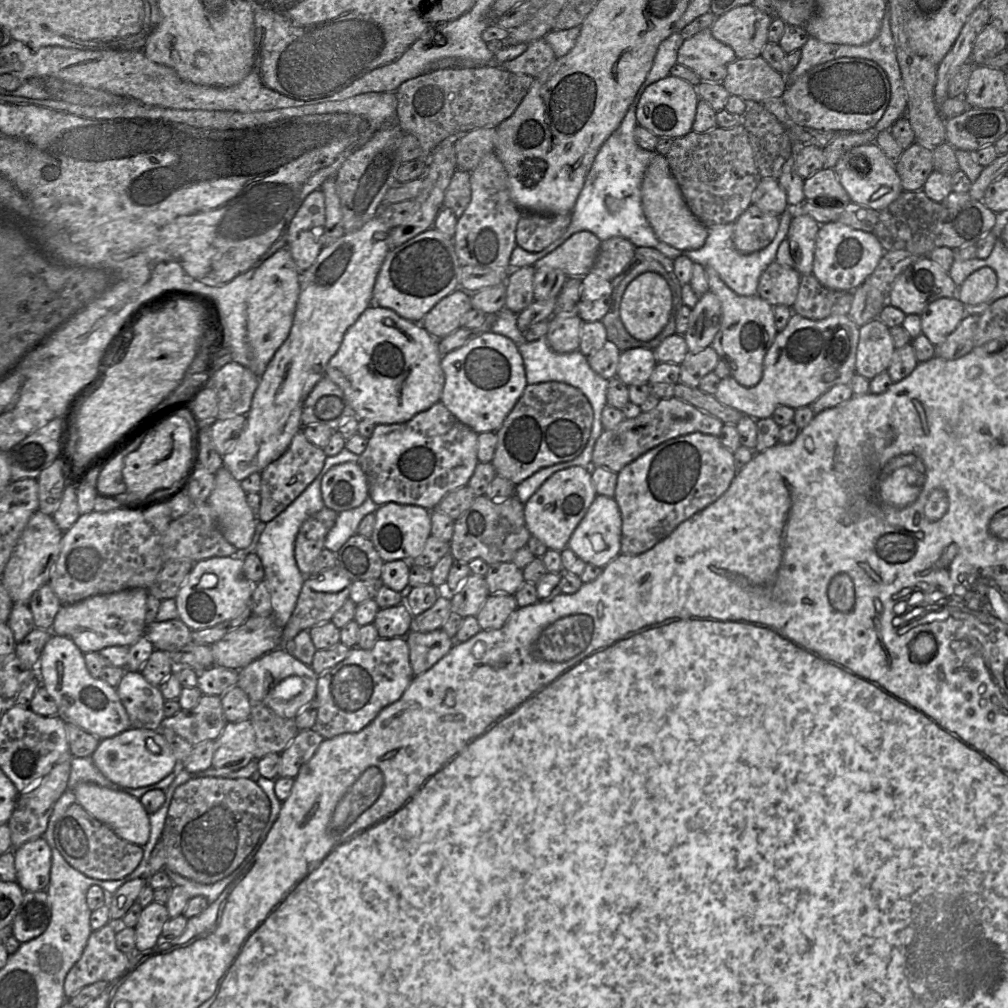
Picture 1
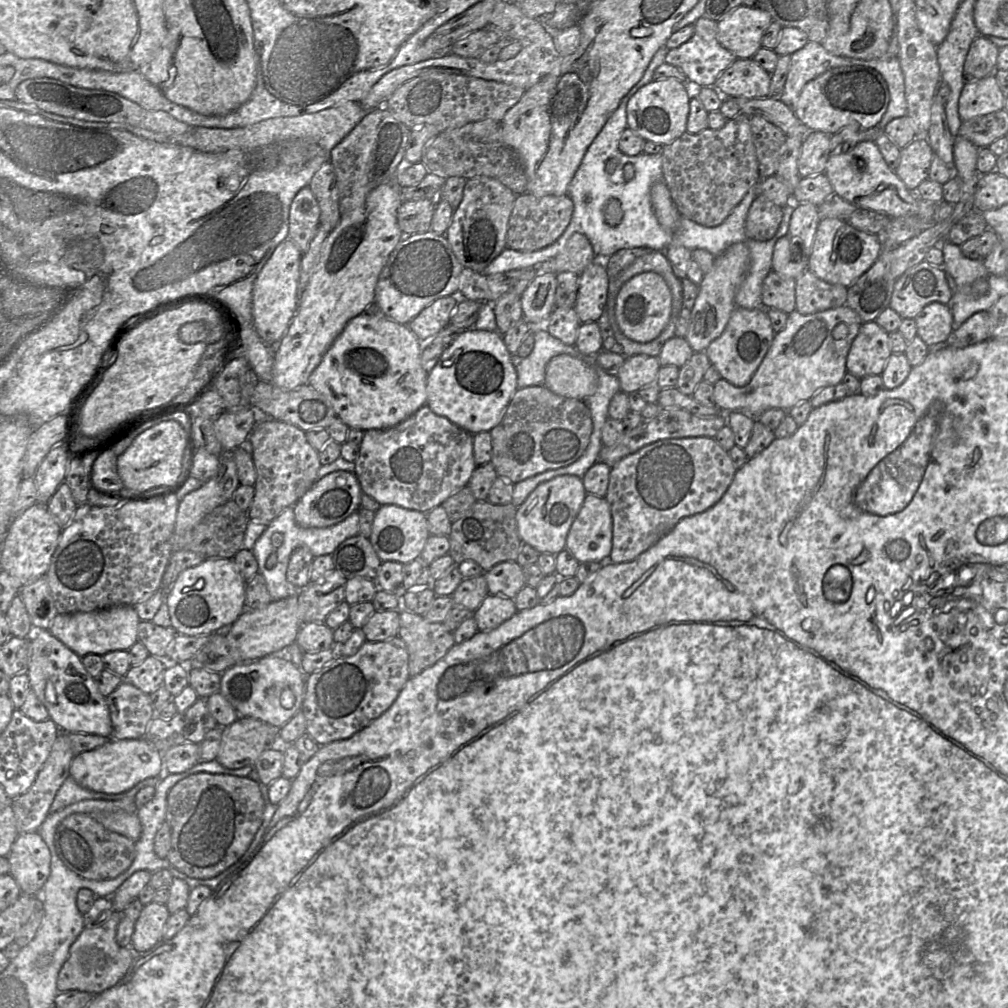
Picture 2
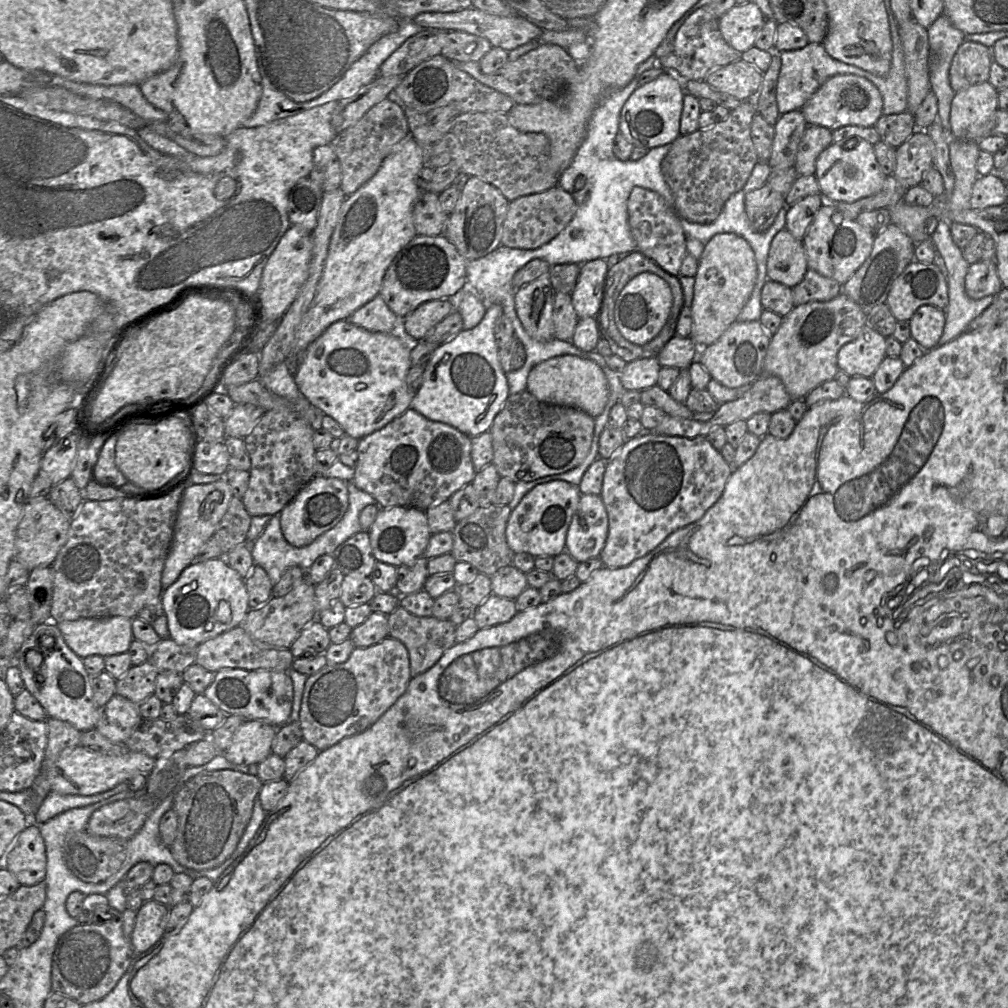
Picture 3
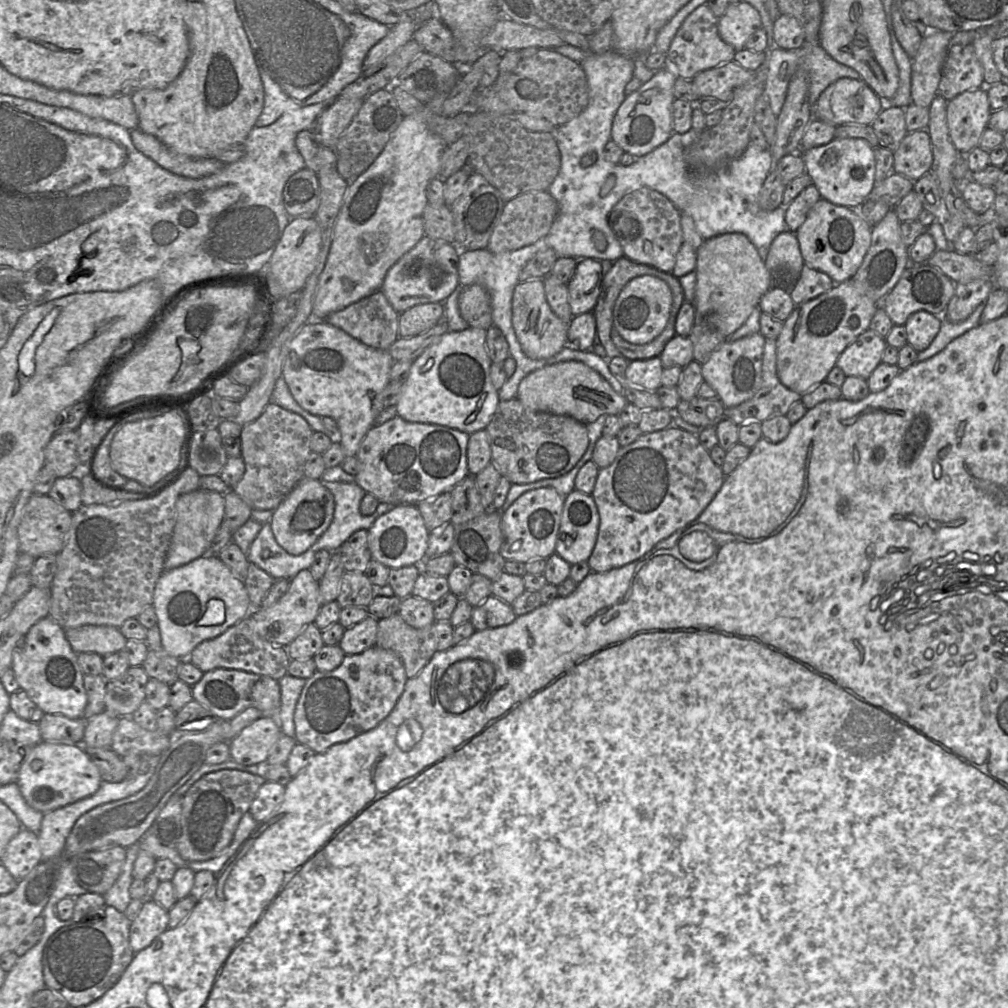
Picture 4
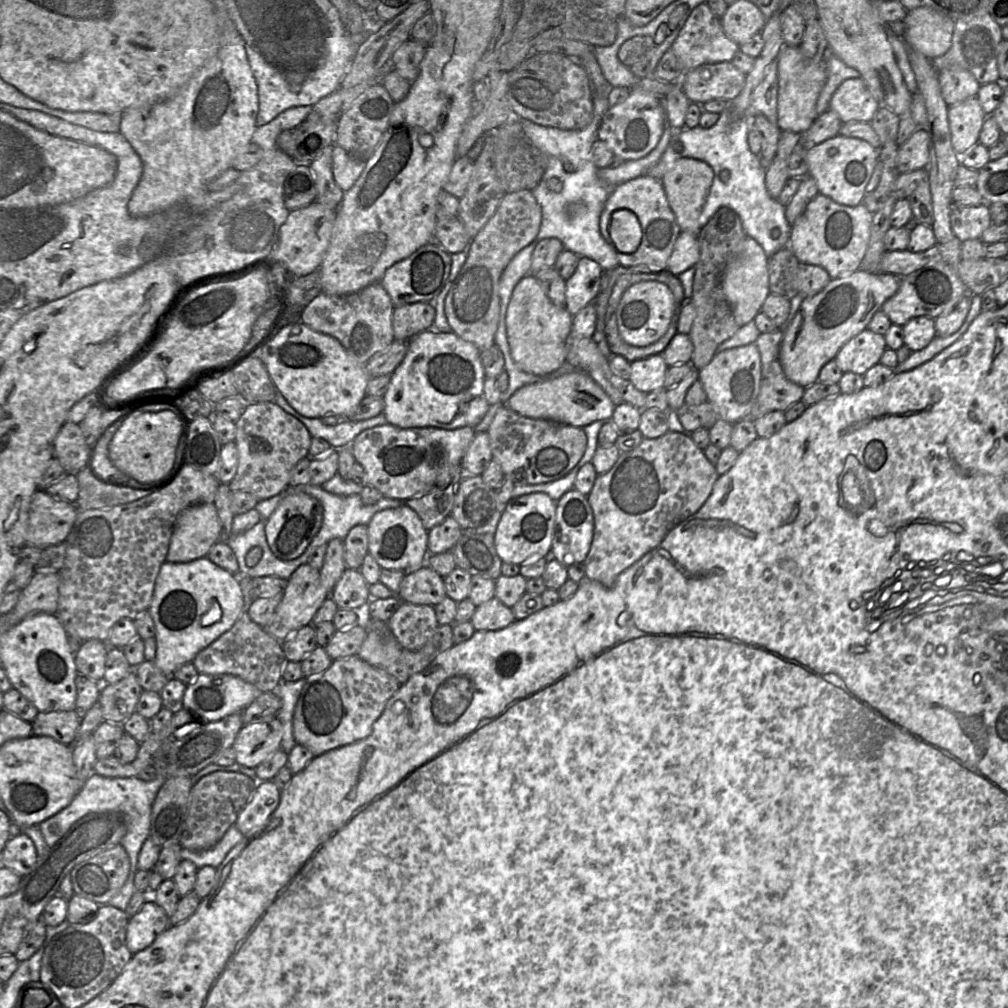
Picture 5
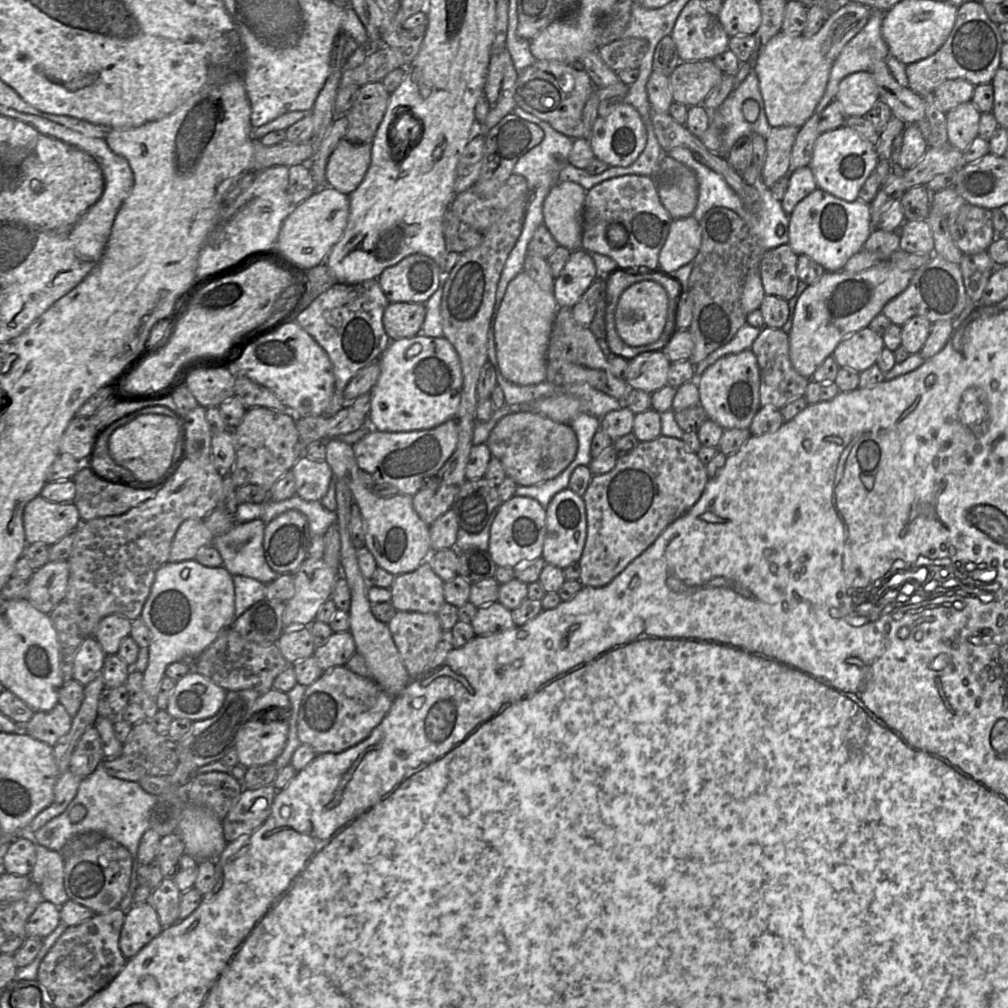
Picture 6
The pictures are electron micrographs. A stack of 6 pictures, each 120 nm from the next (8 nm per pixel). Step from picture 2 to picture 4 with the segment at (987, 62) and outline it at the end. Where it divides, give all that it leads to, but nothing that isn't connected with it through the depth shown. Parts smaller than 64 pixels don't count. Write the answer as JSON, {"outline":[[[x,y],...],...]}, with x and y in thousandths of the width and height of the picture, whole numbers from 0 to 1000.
{"outline":[[[943,44],[932,81],[931,92],[939,101],[951,93],[976,86],[975,66],[962,44]]]}

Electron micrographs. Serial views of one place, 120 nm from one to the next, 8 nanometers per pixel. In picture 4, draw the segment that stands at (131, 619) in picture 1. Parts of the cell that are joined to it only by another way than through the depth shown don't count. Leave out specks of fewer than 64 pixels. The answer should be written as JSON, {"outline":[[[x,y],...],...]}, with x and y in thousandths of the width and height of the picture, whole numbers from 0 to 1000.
{"outline":[[[82,620],[63,627],[75,648],[92,647],[103,652],[122,645],[126,637],[118,623],[106,620]]]}

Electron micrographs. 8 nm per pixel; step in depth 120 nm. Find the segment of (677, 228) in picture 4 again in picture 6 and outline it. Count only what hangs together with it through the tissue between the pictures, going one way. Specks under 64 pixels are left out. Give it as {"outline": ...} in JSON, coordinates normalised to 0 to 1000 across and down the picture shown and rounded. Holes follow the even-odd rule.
{"outline":[[[620,174],[606,177],[581,189],[576,247],[601,253],[615,264],[655,265],[654,250],[667,218],[655,199],[652,181],[648,176]],[[609,220],[616,221],[623,231],[622,242],[616,246],[607,244],[601,234],[602,225]]]}

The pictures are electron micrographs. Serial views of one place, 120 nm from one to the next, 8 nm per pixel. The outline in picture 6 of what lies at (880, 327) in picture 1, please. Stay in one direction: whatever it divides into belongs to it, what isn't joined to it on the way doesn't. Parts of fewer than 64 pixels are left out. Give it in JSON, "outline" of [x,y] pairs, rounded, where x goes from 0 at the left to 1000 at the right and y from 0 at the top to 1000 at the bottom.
{"outline":[[[859,324],[834,337],[824,353],[832,364],[853,370],[869,361],[877,344],[876,335]]]}

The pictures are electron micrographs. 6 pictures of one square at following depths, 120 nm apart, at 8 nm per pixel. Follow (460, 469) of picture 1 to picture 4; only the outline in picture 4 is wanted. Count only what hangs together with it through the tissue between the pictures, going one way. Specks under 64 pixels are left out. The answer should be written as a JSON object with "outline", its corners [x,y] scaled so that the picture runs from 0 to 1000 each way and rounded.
{"outline":[[[393,412],[391,415],[369,423],[358,438],[353,455],[356,468],[352,478],[364,489],[369,490],[376,499],[388,501],[414,501],[428,496],[434,491],[446,488],[450,482],[464,471],[463,440],[466,431],[438,422],[405,419]]]}

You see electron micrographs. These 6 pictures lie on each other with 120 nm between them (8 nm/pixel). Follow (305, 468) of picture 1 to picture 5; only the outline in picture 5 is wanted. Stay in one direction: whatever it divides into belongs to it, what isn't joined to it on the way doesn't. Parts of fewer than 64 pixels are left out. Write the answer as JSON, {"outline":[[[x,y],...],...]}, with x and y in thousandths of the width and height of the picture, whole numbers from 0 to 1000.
{"outline":[[[272,399],[244,401],[233,421],[236,464],[226,480],[228,485],[251,489],[258,497],[283,487],[287,483],[289,467],[307,450],[310,433],[304,423]]]}

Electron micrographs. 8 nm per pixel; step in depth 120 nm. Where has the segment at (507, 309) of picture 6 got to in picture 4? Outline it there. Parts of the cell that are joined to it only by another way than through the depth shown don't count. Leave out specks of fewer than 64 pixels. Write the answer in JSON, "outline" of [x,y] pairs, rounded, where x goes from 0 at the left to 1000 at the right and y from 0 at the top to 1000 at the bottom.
{"outline":[[[539,277],[515,280],[508,296],[508,322],[520,351],[527,356],[543,356],[563,342],[563,321],[557,317],[545,304]]]}

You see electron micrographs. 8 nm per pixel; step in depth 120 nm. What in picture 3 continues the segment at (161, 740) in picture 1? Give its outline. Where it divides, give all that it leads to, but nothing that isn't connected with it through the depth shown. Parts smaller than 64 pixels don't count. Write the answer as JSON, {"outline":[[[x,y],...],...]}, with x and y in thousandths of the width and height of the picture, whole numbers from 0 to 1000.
{"outline":[[[77,739],[66,742],[60,748],[56,756],[56,771],[53,773],[51,784],[60,789],[88,790],[101,787],[134,769],[149,768],[154,756],[155,753],[140,746],[125,744],[120,748],[105,748]]]}

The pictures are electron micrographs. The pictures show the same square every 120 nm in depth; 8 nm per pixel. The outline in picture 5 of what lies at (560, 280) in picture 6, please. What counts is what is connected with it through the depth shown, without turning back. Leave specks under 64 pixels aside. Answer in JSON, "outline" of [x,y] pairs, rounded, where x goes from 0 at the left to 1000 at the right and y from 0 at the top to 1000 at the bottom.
{"outline":[[[576,254],[568,272],[561,279],[561,306],[570,313],[581,303],[588,301],[595,290],[599,269],[595,263]]]}

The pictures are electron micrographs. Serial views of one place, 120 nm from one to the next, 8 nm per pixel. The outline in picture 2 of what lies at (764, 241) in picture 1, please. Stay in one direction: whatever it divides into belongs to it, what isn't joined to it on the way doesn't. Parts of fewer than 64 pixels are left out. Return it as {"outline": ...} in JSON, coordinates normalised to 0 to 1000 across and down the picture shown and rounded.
{"outline":[[[753,191],[740,215],[741,235],[751,239],[764,238],[770,232],[776,214],[777,206]]]}

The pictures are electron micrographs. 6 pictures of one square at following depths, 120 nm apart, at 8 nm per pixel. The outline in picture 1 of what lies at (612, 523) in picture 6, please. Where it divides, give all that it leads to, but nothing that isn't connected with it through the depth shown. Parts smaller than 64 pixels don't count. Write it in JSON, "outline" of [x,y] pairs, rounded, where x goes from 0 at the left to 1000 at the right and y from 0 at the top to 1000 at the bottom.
{"outline":[[[688,429],[679,433],[664,436],[645,445],[613,468],[610,492],[608,493],[614,502],[617,514],[616,549],[620,551],[637,550],[664,532],[677,518],[694,508],[702,501],[711,497],[724,483],[732,466],[729,464],[727,449],[725,449],[713,437],[712,433]]]}

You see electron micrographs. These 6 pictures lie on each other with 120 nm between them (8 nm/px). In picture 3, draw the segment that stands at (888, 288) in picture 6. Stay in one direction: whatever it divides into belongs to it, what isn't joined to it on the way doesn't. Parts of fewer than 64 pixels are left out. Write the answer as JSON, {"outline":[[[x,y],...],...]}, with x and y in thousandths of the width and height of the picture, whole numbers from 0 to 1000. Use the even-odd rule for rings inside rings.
{"outline":[[[836,291],[822,299],[788,304],[765,333],[756,371],[773,375],[786,398],[796,397],[812,382],[827,375],[832,367],[830,352],[833,345],[846,338],[860,320],[861,313]],[[838,317],[844,318],[844,323],[835,330],[834,320]]]}

